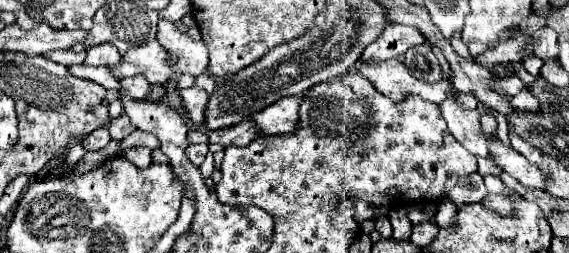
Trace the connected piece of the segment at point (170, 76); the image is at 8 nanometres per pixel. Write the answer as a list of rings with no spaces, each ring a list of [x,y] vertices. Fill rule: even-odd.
[[[148,41],[136,49],[130,49],[124,55],[124,61],[116,67],[110,67],[112,73],[120,79],[132,77],[132,75],[144,75],[150,83],[160,85],[168,81],[176,81],[178,75],[172,71],[172,57],[166,49],[160,47],[160,43]]]

